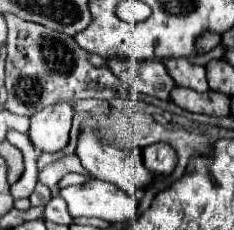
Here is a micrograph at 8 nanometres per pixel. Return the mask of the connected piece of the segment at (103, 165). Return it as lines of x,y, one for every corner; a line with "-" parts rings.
82,135
82,139
78,141
76,155
80,157
82,167
86,171
90,171
90,175
94,179
108,181
108,183
120,187
122,191
126,191
130,195
134,195
136,191
144,191
154,181
154,173
146,171
142,155
136,155
134,151
120,149
120,147
114,147
114,145
108,145
108,143
102,143
102,139
98,139
96,135

